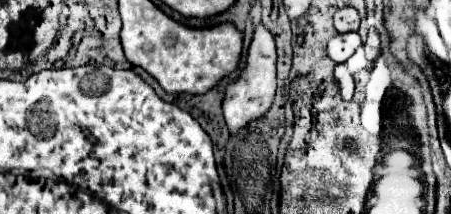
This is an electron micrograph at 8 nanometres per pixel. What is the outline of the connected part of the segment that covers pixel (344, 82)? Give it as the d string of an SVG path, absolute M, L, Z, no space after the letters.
M341 63L335 67L335 81L339 85L339 93L345 101L349 101L353 97L353 89L355 89L355 81L351 77L351 73L347 71L347 65Z

